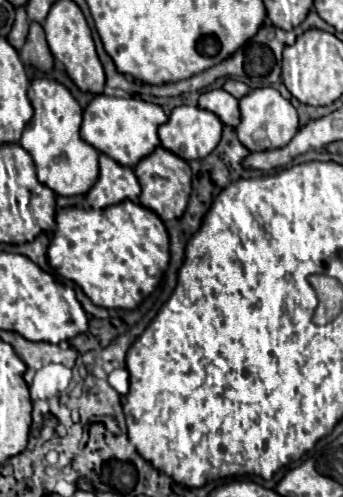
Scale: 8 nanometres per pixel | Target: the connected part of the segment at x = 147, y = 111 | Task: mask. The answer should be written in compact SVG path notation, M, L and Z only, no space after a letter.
M96 94L84 110L84 122L80 134L98 152L104 152L106 156L114 158L118 164L134 168L144 156L148 156L160 144L158 126L164 124L166 120L168 116L158 104L132 96L116 98L116 96Z

